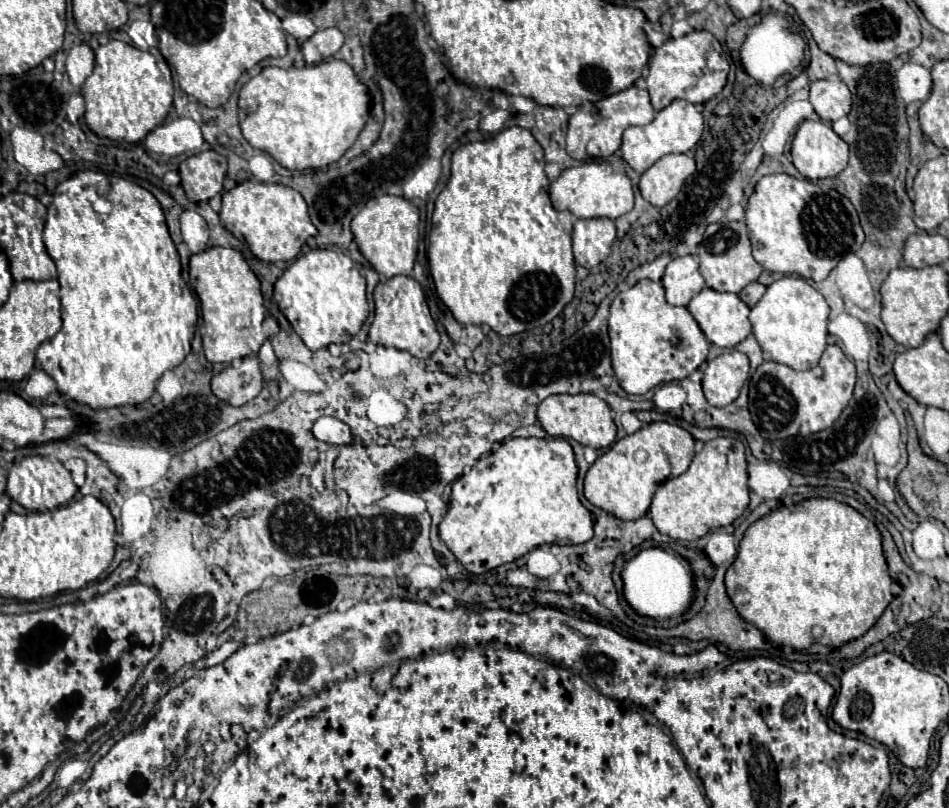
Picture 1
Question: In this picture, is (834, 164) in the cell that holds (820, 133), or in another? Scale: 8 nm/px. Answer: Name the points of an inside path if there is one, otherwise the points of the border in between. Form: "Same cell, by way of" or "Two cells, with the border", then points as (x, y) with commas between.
Same cell, by way of (824, 149)

